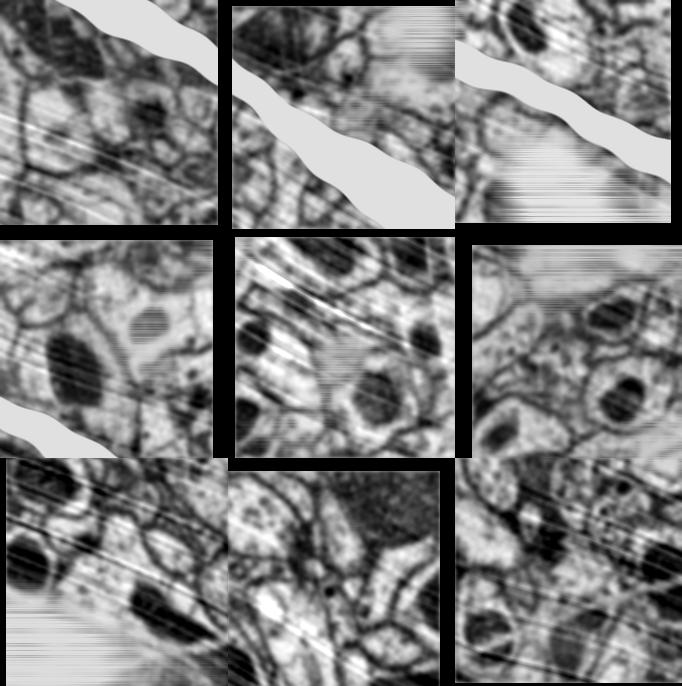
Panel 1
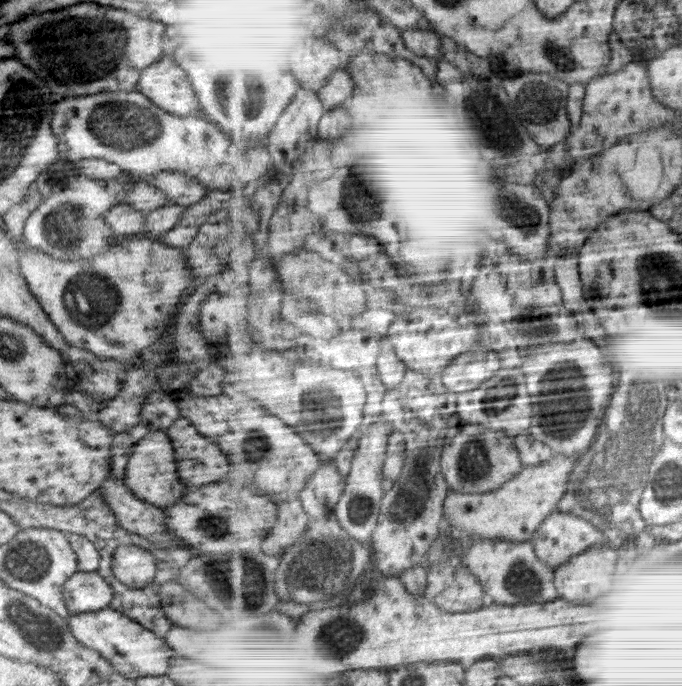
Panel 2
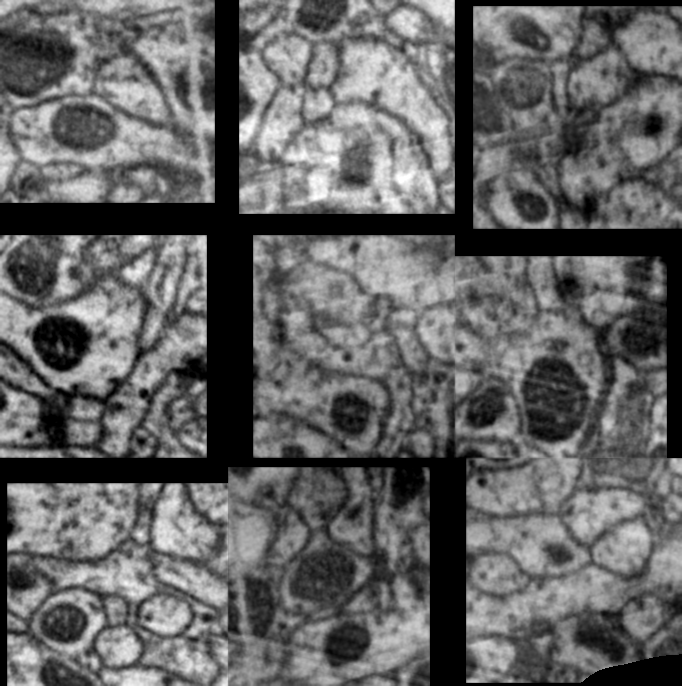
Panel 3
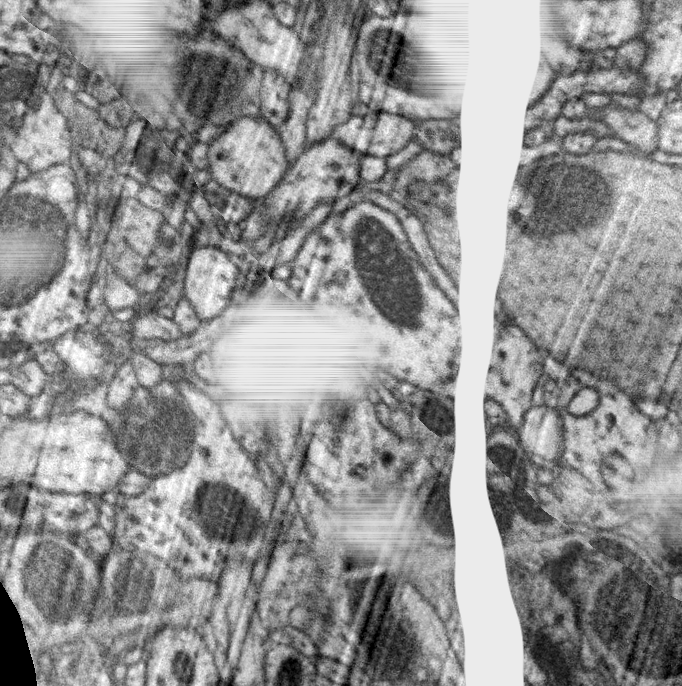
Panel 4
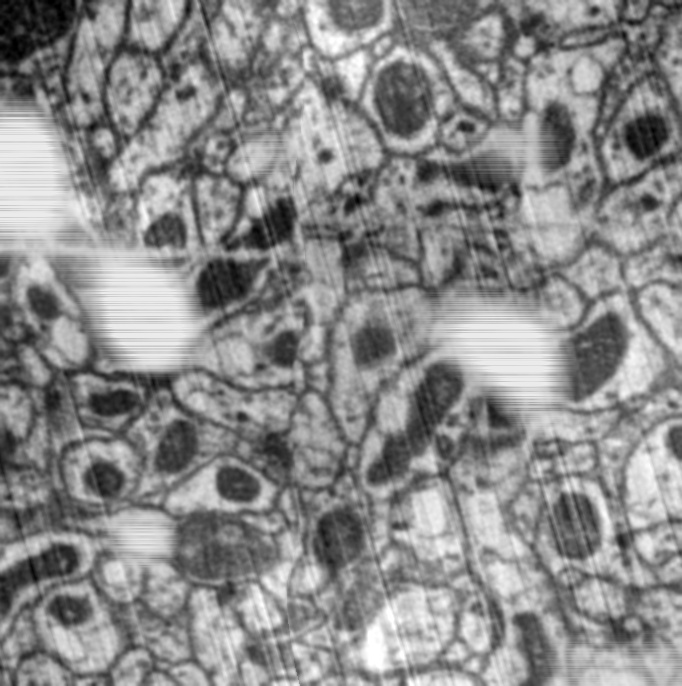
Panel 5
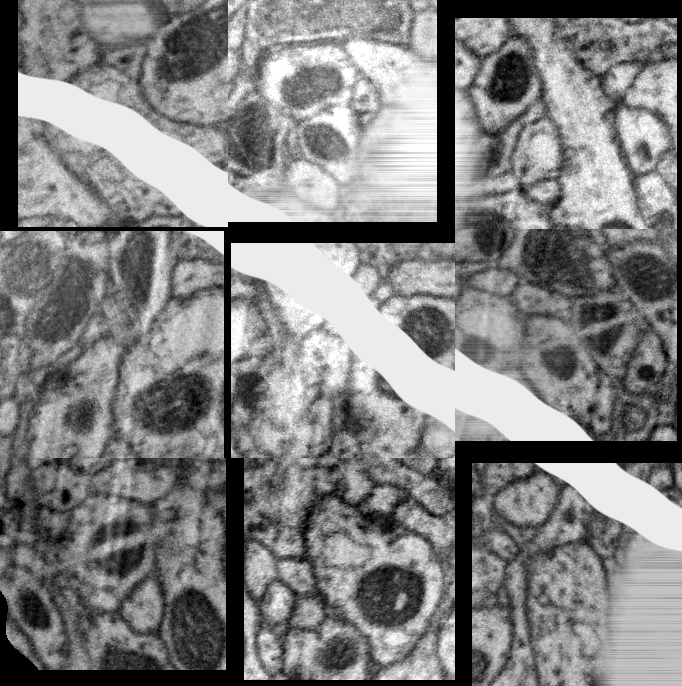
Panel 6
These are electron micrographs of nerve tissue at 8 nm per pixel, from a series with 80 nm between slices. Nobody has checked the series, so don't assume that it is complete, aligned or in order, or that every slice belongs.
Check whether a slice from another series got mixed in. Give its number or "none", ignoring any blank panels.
4

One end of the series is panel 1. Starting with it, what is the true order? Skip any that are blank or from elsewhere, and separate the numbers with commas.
1, 5, 6, 2, 3

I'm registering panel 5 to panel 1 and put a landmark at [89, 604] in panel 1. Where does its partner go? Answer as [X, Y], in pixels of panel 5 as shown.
[349, 153]

